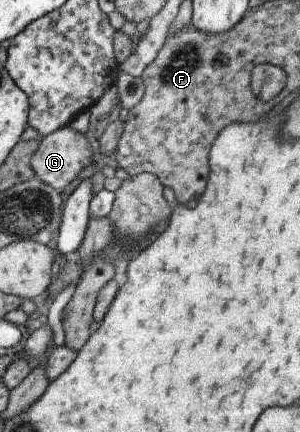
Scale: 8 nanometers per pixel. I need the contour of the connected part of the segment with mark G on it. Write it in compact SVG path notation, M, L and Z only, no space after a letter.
M65 126L38 140L36 150L29 158L29 165L34 175L53 189L61 191L85 166L92 161L93 149L90 146L90 135L83 135Z

